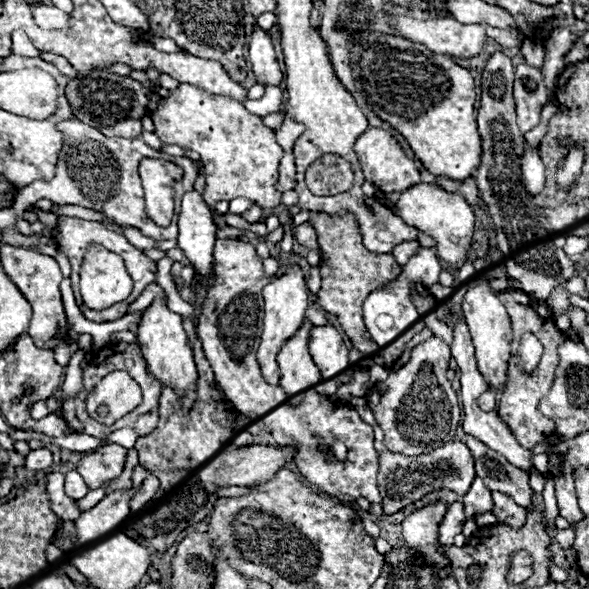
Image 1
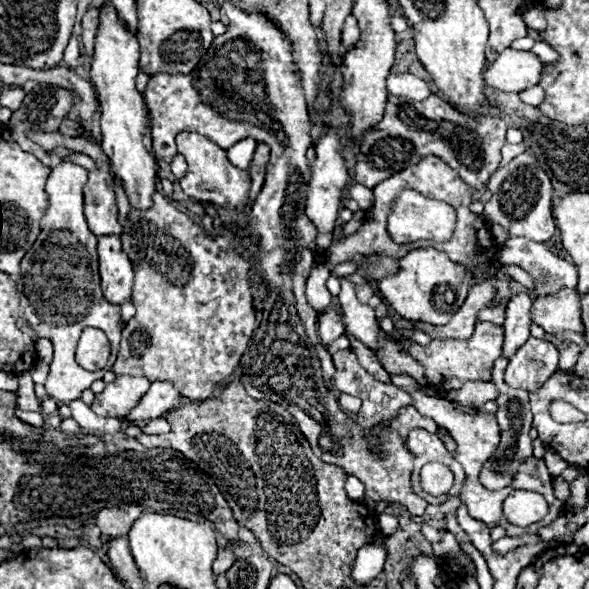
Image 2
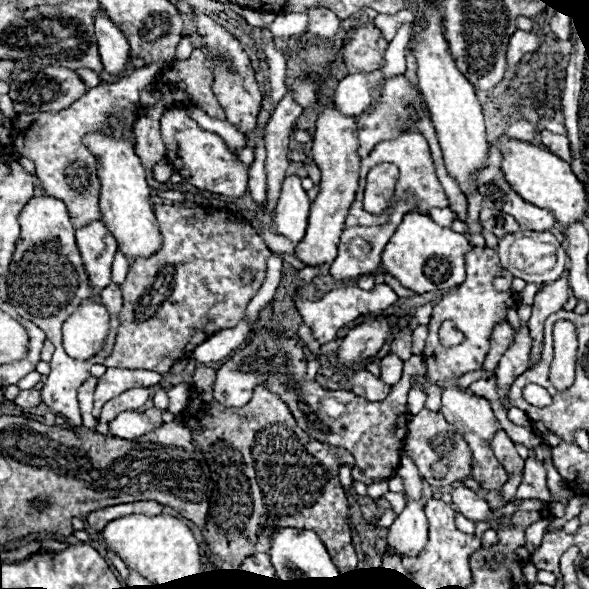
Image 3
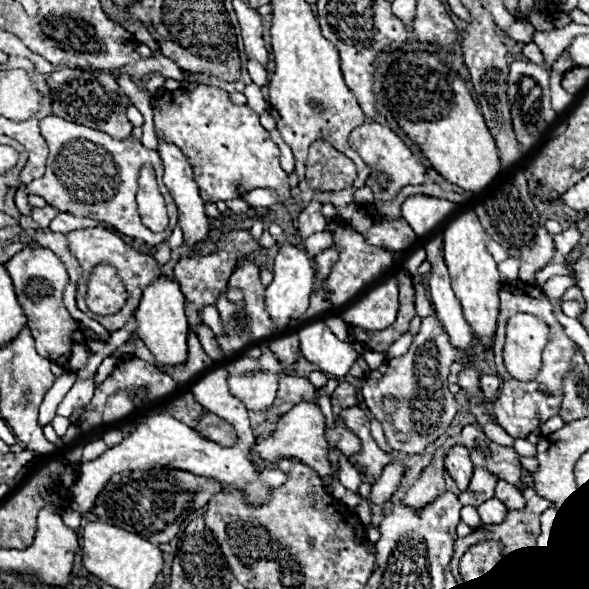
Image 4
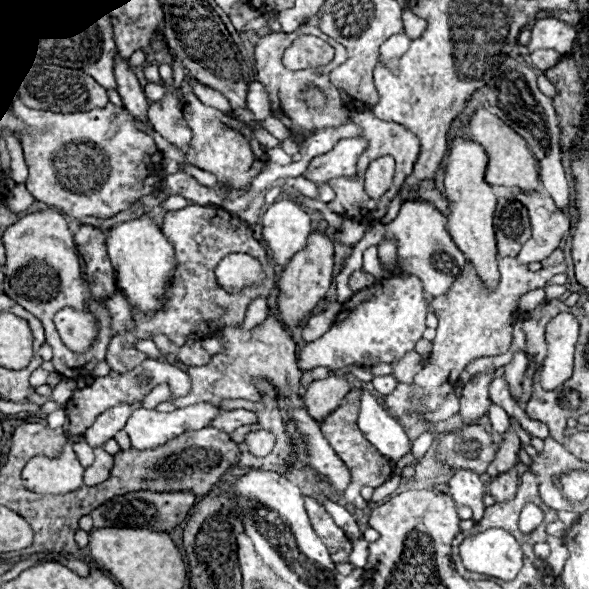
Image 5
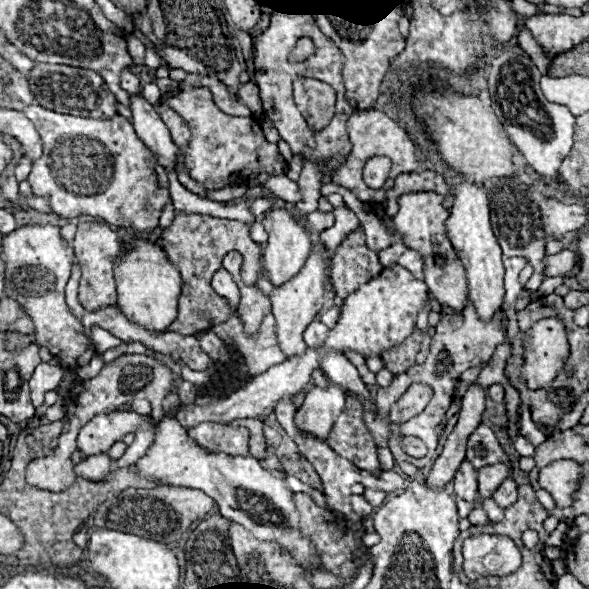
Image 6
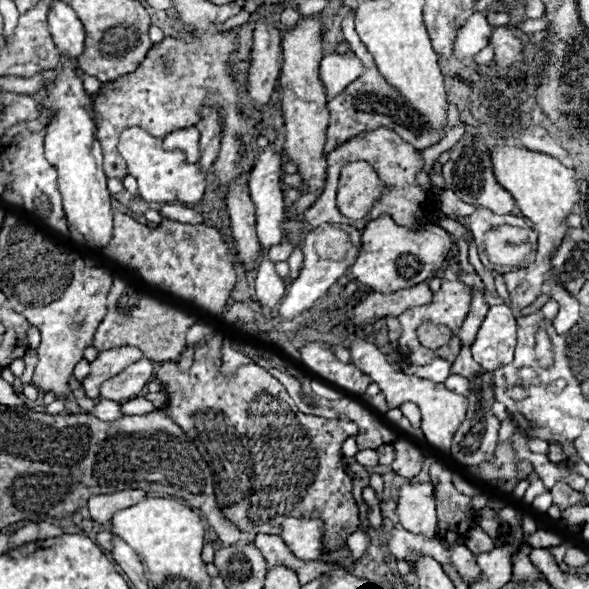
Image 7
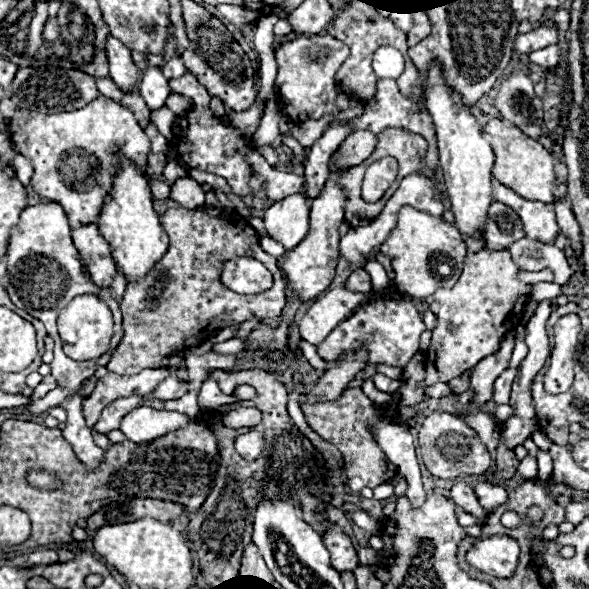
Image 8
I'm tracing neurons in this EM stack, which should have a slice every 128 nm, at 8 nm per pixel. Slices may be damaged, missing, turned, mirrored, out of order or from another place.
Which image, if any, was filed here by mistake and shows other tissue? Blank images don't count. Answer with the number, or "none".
none

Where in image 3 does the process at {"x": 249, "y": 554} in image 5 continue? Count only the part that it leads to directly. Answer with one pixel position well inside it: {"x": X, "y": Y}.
{"x": 258, "y": 567}

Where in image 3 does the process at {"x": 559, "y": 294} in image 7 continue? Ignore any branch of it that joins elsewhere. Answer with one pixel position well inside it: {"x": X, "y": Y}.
{"x": 577, "y": 243}

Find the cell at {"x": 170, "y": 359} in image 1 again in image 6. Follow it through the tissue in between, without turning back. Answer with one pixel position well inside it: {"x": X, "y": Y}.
{"x": 148, "y": 285}

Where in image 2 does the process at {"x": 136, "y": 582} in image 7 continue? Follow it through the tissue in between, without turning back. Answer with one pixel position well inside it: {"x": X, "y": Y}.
{"x": 119, "y": 553}

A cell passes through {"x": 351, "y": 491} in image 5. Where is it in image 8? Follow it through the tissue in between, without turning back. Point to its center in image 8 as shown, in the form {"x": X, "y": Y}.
{"x": 346, "y": 425}

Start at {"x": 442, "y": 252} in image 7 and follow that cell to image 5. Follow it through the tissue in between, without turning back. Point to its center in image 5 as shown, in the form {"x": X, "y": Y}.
{"x": 427, "y": 250}

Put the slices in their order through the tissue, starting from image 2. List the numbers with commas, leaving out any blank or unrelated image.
2, 7, 3, 8, 5, 6, 4, 1

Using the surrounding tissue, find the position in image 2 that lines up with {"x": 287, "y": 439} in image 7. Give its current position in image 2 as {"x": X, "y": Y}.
{"x": 298, "y": 474}

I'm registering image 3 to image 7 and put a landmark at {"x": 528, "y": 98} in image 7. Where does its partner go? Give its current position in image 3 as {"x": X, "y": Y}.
{"x": 559, "y": 116}

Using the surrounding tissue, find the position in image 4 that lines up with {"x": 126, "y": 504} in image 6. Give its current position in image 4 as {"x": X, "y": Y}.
{"x": 117, "y": 492}

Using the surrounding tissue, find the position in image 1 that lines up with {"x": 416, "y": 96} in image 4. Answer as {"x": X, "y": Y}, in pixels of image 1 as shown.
{"x": 420, "y": 99}

